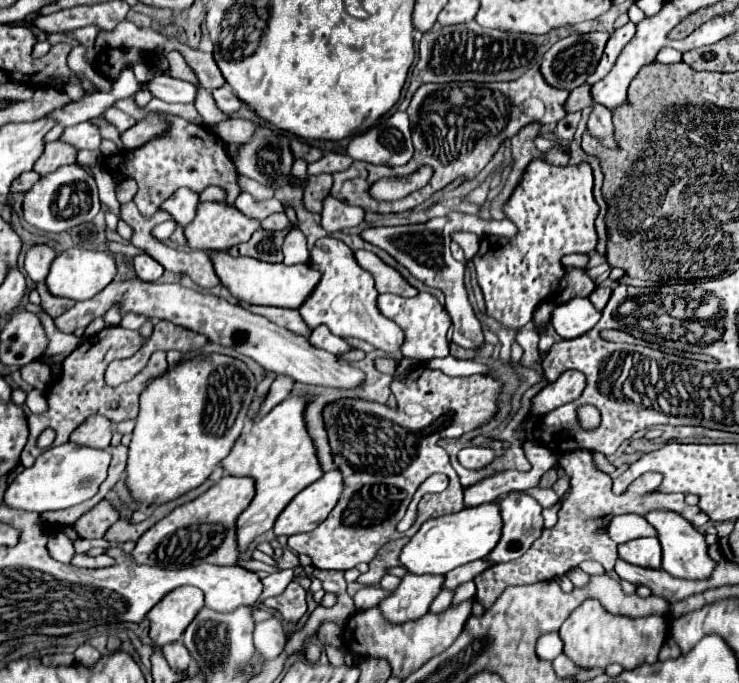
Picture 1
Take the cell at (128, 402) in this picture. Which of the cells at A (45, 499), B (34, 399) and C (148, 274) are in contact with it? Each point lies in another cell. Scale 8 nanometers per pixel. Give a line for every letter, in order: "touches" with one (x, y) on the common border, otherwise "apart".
A: touches (34, 459)
B: touches (46, 406)
C: apart

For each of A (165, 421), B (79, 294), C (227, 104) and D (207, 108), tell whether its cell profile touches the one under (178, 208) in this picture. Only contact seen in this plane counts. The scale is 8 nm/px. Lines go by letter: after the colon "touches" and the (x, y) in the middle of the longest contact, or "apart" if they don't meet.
A: apart
B: apart
C: apart
D: apart

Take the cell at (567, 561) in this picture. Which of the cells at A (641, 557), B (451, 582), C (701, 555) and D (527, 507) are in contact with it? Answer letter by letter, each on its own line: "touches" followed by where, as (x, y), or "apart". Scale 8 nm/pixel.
A: touches (616, 551)
B: touches (482, 571)
C: touches (674, 512)
D: touches (524, 553)

